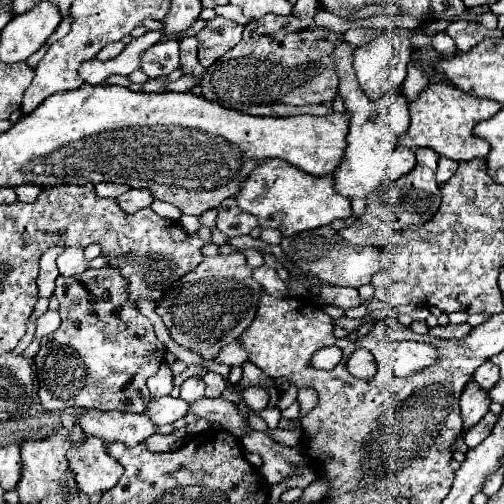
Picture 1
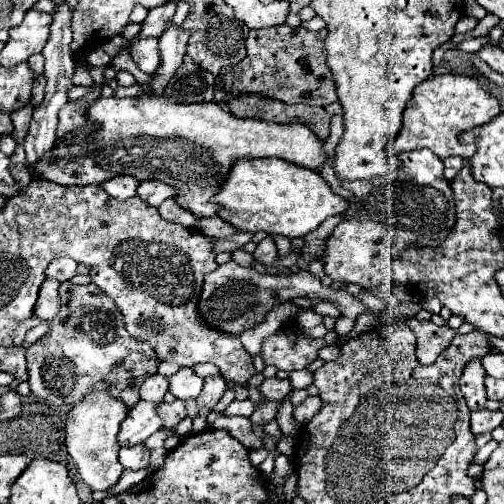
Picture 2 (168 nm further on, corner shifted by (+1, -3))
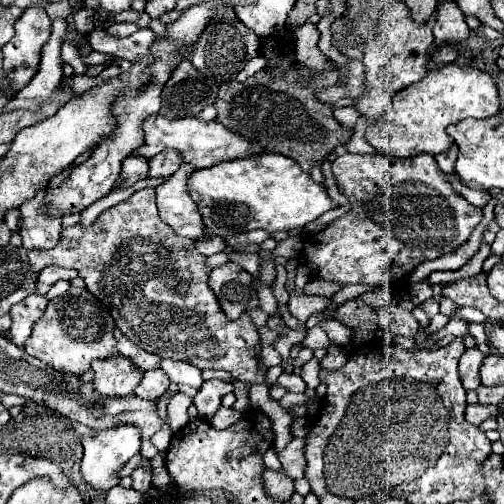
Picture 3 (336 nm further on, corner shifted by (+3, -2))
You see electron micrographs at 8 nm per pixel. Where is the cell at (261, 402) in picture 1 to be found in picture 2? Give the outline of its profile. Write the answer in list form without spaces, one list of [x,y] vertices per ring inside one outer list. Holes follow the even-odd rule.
[[[271,377],[261,383],[261,395],[265,401],[281,401],[291,393],[291,389],[293,389],[293,385],[289,379]]]

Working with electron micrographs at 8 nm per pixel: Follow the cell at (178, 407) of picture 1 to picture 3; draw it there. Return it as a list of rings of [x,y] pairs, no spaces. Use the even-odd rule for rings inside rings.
[[[121,424],[121,426],[113,426],[109,430],[97,430],[91,436],[81,436],[81,444],[83,444],[83,460],[81,460],[81,474],[83,478],[97,490],[109,490],[113,488],[119,478],[115,476],[117,468],[121,468],[121,464],[125,464],[131,456],[135,456],[139,452],[139,444],[141,444],[141,428],[135,424]]]

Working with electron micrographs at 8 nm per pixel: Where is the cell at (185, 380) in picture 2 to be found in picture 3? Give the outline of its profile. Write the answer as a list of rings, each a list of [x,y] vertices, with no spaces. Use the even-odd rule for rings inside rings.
[[[163,360],[161,362],[161,370],[169,376],[171,382],[175,384],[187,384],[193,388],[201,388],[203,378],[201,378],[201,370],[195,368],[193,364],[185,364],[185,362],[175,362],[175,360]]]

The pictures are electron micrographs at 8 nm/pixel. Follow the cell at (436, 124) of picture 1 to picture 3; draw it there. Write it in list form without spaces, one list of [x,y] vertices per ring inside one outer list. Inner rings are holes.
[[[447,64],[439,70],[429,70],[421,82],[397,92],[391,108],[385,110],[373,128],[367,128],[365,138],[375,150],[389,156],[409,158],[421,152],[435,156],[453,146],[453,138],[445,132],[449,124],[457,124],[465,118],[489,118],[497,112],[501,112],[501,104],[495,82],[487,72],[471,66]]]

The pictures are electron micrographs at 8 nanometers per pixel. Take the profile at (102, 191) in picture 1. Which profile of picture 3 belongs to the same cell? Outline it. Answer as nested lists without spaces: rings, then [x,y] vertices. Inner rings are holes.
[[[127,156],[123,160],[123,168],[121,168],[121,182],[115,184],[115,188],[129,188],[135,182],[147,178],[147,160],[141,160],[139,156]]]

